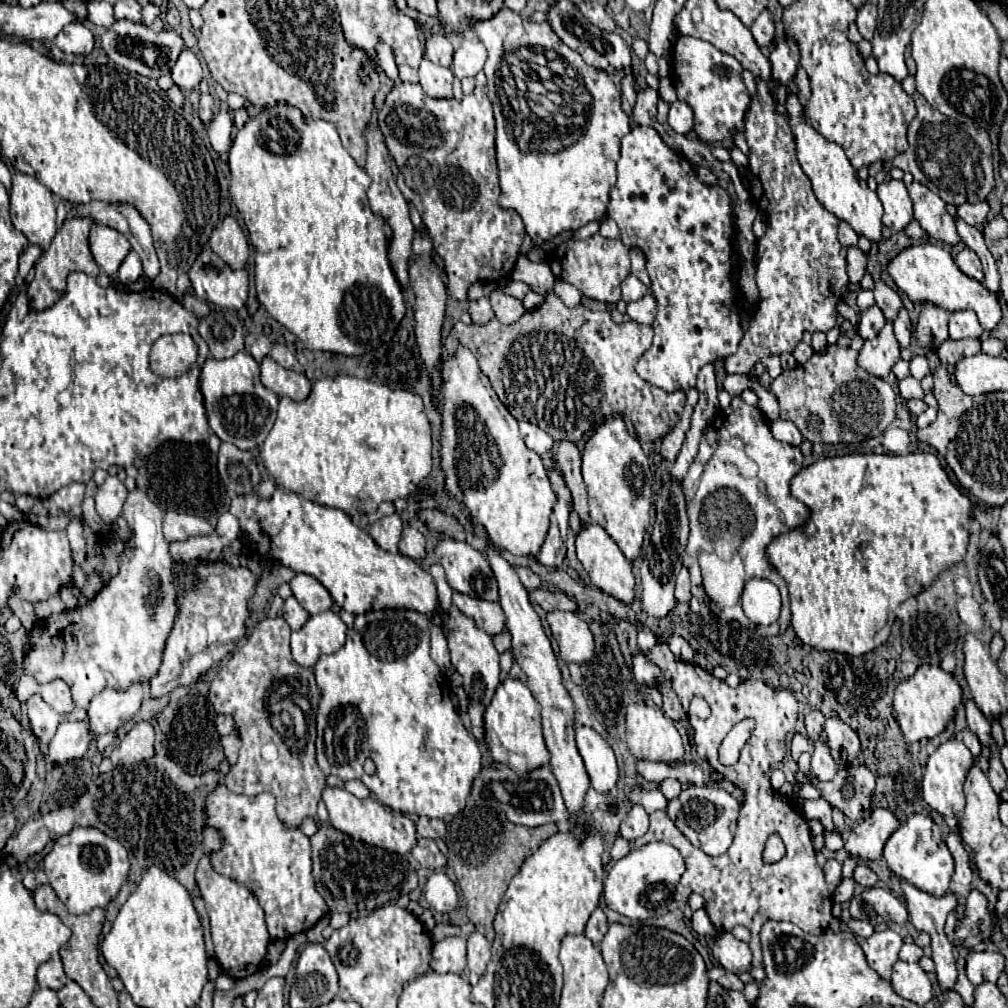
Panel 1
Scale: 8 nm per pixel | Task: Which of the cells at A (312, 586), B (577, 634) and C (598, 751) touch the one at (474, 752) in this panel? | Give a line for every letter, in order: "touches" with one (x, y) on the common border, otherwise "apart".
A: apart
B: apart
C: apart

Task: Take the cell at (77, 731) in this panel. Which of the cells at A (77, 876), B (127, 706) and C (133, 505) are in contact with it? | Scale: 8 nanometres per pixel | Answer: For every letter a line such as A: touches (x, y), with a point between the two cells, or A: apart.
A: apart
B: touches (89, 727)
C: touches (60, 724)

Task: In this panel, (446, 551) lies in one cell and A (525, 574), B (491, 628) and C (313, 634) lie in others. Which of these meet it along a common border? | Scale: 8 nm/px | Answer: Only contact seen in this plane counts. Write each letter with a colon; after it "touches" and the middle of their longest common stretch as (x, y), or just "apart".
A: apart
B: touches (475, 597)
C: apart

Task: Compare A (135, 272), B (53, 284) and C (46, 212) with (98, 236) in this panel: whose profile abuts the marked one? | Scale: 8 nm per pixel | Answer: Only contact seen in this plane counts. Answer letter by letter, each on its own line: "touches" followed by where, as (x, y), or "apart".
A: touches (121, 263)
B: touches (89, 248)
C: apart

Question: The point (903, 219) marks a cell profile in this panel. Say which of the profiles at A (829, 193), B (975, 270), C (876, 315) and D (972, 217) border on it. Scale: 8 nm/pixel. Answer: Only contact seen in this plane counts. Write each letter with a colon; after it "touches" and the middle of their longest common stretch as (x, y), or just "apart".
A: touches (882, 207)
B: apart
C: apart
D: apart

